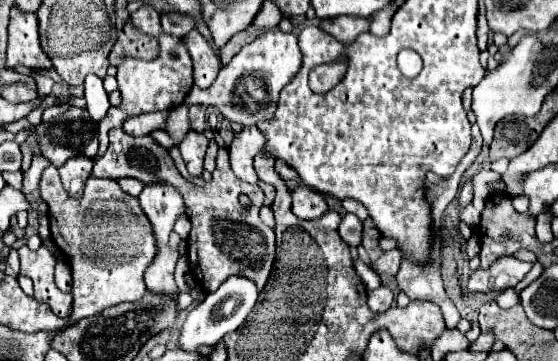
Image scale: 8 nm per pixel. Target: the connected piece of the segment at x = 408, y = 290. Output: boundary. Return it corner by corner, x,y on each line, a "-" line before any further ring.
436,250
430,252
430,262
426,266
420,266
418,262
412,262
410,258
402,256
402,264
396,278
400,290
410,300
428,300
438,304
446,318
446,326
456,328
460,314
444,292
442,278
440,278
440,256

